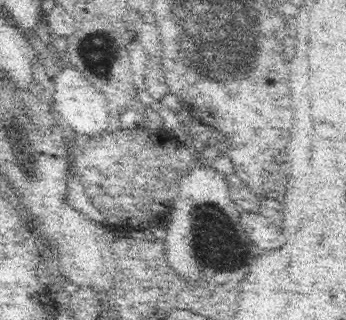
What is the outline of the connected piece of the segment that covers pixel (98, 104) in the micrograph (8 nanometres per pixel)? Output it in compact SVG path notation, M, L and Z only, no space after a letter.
M63 64L54 80L54 85L52 101L55 102L57 110L62 112L61 116L64 116L64 120L68 120L68 124L76 132L94 134L94 132L104 131L109 127L109 120L112 116L110 115L110 104L108 104L106 96L84 76L80 69Z

